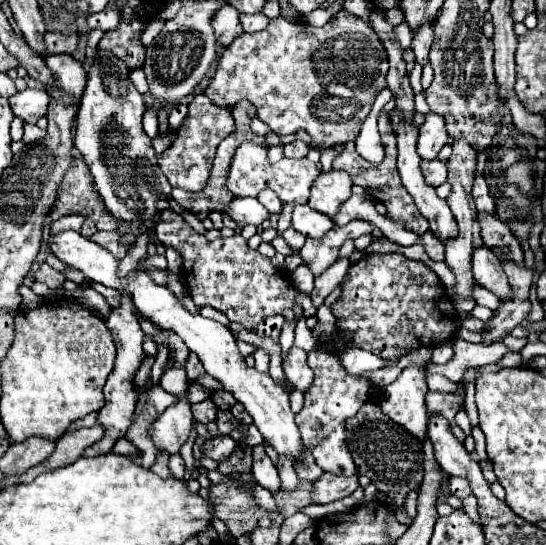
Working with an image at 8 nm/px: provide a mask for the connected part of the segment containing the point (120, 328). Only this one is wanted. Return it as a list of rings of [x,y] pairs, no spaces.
[[[122,293],[122,301],[120,301],[120,307],[112,309],[110,311],[110,317],[106,319],[106,327],[114,339],[114,345],[116,345],[116,351],[118,351],[118,357],[116,357],[116,363],[114,363],[114,369],[104,385],[104,399],[106,399],[106,405],[98,411],[98,423],[104,427],[104,437],[90,445],[82,455],[84,457],[96,457],[96,455],[104,455],[104,453],[110,453],[114,443],[126,435],[130,423],[132,423],[132,415],[134,415],[134,407],[138,403],[138,389],[134,385],[134,377],[144,361],[144,349],[142,349],[142,343],[144,343],[144,331],[140,327],[140,321],[138,321],[138,313],[134,309],[134,303],[130,301],[130,295],[128,293]]]

